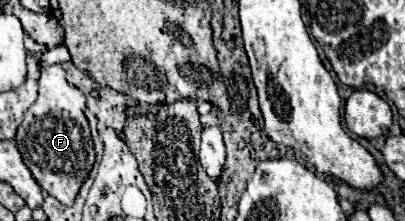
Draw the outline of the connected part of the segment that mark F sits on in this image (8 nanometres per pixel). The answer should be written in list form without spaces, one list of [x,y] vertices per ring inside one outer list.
[[[60,64],[42,68],[38,82],[38,98],[28,108],[16,134],[18,150],[36,182],[62,204],[72,204],[96,158],[88,120],[82,112],[86,98],[76,86],[66,80],[66,70]]]

